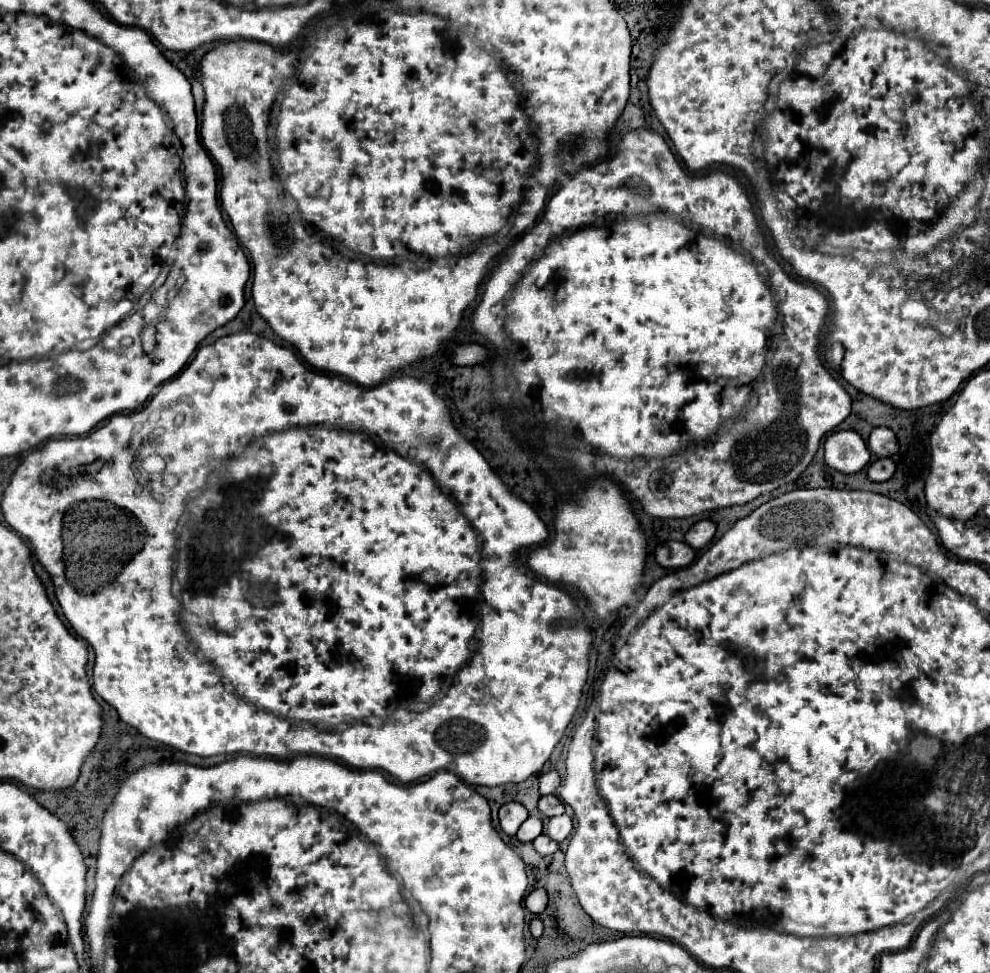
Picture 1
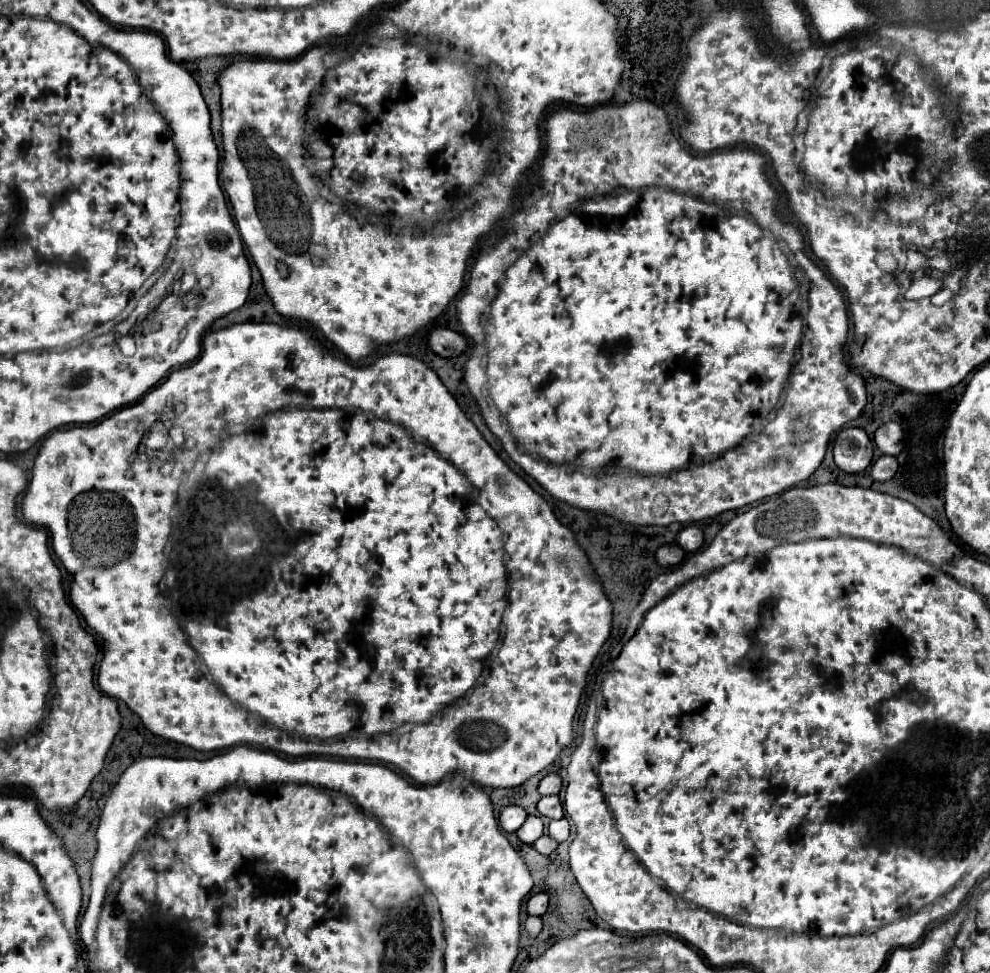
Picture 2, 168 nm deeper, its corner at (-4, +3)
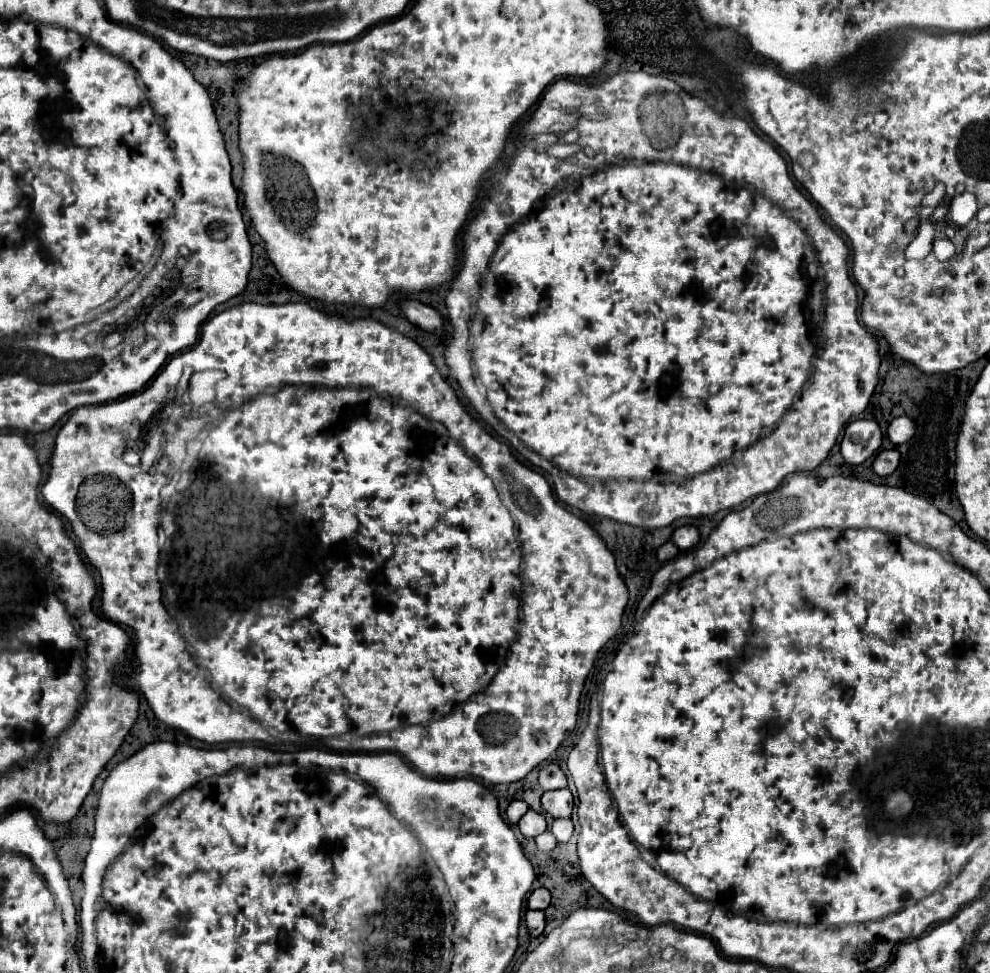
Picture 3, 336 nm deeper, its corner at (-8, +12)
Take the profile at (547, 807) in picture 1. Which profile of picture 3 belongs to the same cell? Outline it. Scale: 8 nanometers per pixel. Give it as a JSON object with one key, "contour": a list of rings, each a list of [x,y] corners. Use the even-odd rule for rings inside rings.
{"contour":[[[567,788],[561,790],[549,790],[543,794],[541,798],[545,812],[549,812],[553,818],[561,818],[561,816],[571,816],[573,810],[573,796]]]}

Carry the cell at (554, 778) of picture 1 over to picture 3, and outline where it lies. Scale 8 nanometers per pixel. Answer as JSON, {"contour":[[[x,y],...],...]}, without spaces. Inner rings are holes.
{"contour":[[[549,762],[541,772],[539,772],[539,784],[543,790],[557,790],[557,788],[567,788],[567,776],[561,770],[557,762]]]}

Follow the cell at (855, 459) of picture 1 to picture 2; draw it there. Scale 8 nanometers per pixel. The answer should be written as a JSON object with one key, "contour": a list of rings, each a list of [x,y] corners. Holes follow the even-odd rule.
{"contour":[[[859,427],[843,429],[835,439],[835,463],[845,473],[861,473],[873,461],[873,443]]]}

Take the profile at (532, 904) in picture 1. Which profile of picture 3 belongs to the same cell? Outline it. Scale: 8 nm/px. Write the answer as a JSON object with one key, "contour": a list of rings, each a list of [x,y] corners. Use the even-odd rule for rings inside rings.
{"contour":[[[541,886],[541,888],[531,892],[531,896],[527,900],[527,906],[529,906],[529,910],[545,910],[549,906],[549,900],[551,900],[549,890]]]}

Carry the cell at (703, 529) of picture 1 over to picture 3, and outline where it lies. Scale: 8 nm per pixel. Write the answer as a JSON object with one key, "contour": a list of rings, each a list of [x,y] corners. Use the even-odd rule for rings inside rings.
{"contour":[[[681,526],[681,528],[677,528],[677,530],[673,532],[671,540],[673,540],[673,544],[675,544],[679,550],[691,550],[691,548],[695,548],[697,542],[699,542],[699,532],[697,532],[695,526]]]}

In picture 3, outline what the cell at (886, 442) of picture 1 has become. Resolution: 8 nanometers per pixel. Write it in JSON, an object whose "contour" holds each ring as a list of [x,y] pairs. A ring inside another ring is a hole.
{"contour":[[[907,416],[895,418],[887,428],[887,436],[893,444],[905,444],[907,440],[911,440],[913,434],[915,434],[915,422]]]}

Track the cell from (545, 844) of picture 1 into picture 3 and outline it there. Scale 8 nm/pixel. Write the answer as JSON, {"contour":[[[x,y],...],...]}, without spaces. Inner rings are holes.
{"contour":[[[547,830],[547,832],[543,832],[543,834],[539,834],[537,838],[535,838],[535,842],[537,842],[537,848],[541,850],[541,852],[551,852],[555,846],[557,846],[557,840],[555,840],[555,836]]]}

